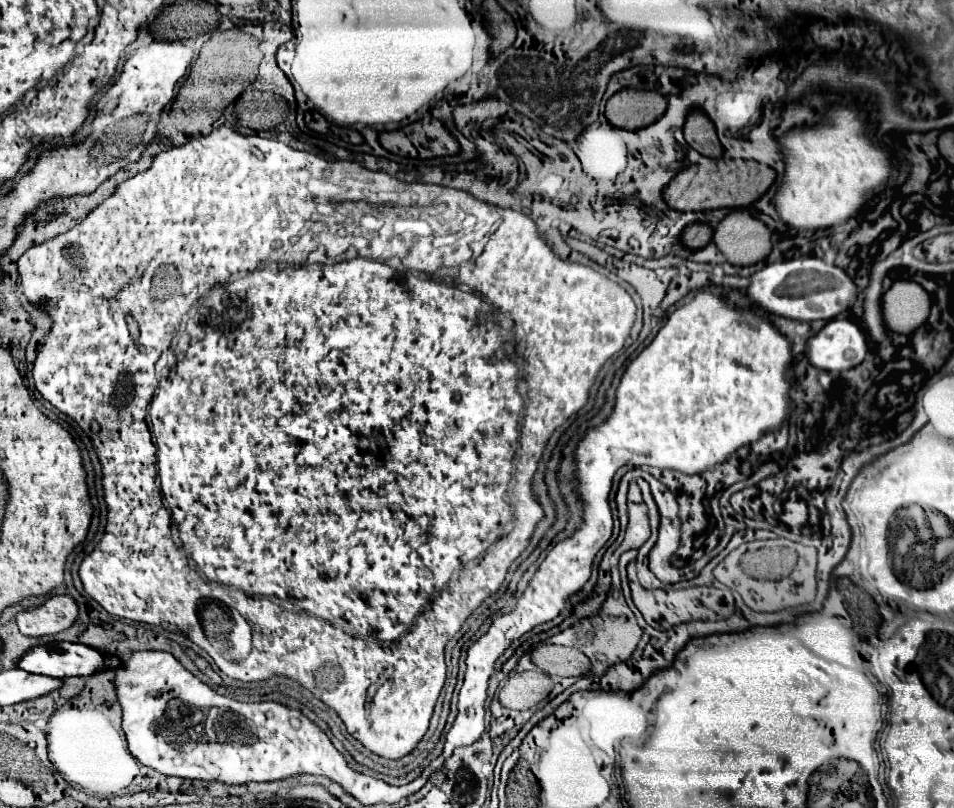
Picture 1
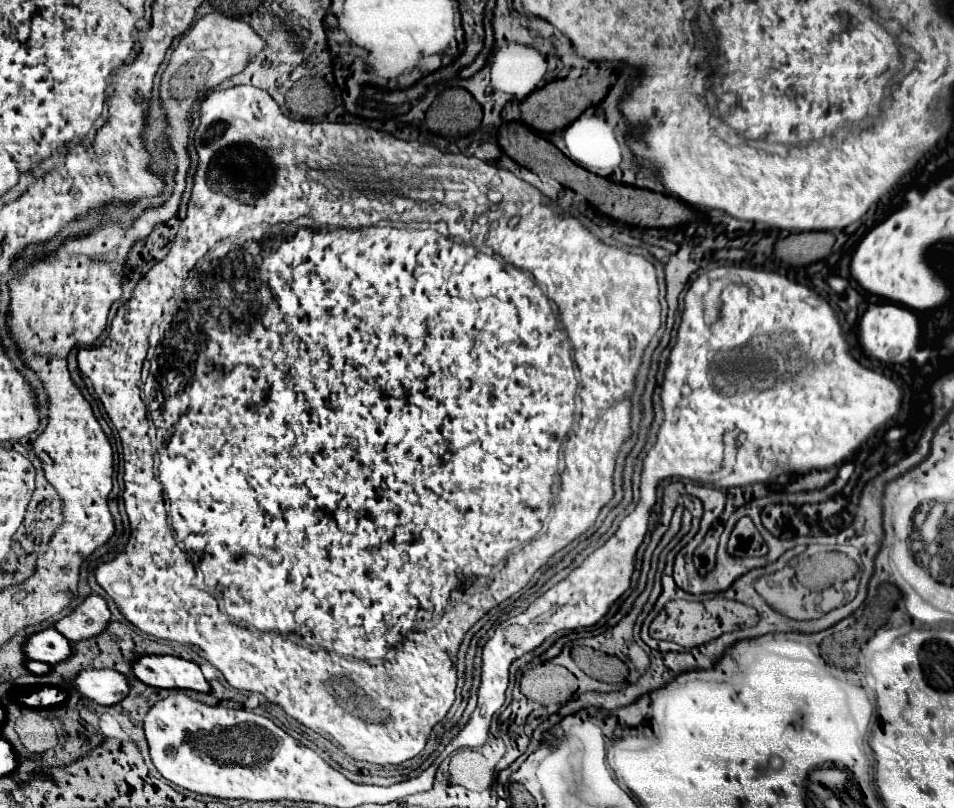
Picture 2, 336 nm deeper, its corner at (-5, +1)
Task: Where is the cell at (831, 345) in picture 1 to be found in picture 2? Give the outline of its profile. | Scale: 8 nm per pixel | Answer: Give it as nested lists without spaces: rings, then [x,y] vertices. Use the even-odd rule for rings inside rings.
[[[892,302],[870,304],[858,325],[860,347],[876,365],[906,363],[910,359],[910,353],[918,347],[918,335],[920,335],[920,325],[916,315],[910,309],[898,307],[898,304]]]

